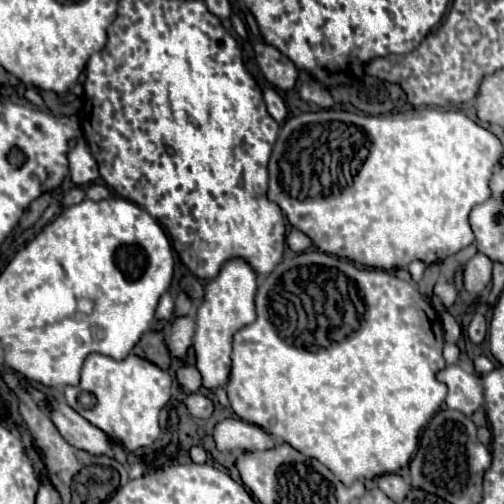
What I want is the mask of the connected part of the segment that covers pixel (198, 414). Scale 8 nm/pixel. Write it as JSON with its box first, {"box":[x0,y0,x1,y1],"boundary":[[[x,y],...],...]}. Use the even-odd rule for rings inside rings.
{"box":[185,394,213,420],"boundary":[[[189,394],[185,404],[187,404],[187,410],[191,412],[191,416],[195,416],[195,418],[203,418],[205,420],[213,412],[211,400],[207,396],[203,396],[203,394]]]}

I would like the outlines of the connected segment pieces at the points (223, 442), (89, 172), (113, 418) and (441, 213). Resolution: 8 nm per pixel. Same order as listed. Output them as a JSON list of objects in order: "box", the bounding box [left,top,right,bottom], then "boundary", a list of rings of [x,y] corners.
[{"box":[213,418,279,452],"boundary":[[[227,418],[215,424],[213,440],[219,452],[237,452],[237,450],[267,450],[279,444],[271,438],[263,428],[237,420]]]},{"box":[69,138,99,186],"boundary":[[[83,138],[77,140],[77,146],[69,152],[69,174],[77,186],[93,184],[99,178],[95,158],[91,156]]]},{"box":[65,354,171,452],"boundary":[[[89,354],[79,386],[65,388],[67,404],[85,420],[119,440],[129,452],[151,446],[159,438],[159,412],[171,398],[171,376],[157,364],[129,354],[125,360],[113,360],[103,354]]]},{"box":[267,106,501,284],"boundary":[[[423,106],[385,116],[337,110],[305,112],[287,118],[279,130],[269,158],[267,198],[277,202],[291,226],[309,236],[319,252],[377,270],[409,266],[417,284],[425,264],[437,264],[475,240],[467,216],[475,204],[491,196],[489,178],[501,162],[501,142],[457,110]]]}]

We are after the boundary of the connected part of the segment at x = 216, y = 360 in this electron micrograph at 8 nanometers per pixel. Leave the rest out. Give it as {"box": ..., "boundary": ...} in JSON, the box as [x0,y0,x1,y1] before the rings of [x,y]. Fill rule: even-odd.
{"box":[195,260,257,390],"boundary":[[[229,260],[223,264],[219,276],[205,286],[205,300],[195,314],[195,366],[201,372],[203,386],[209,390],[225,388],[231,376],[231,344],[233,334],[255,320],[255,292],[257,274],[245,260]]]}

